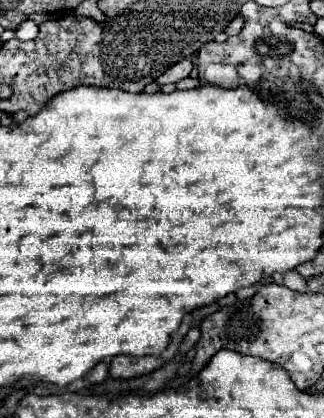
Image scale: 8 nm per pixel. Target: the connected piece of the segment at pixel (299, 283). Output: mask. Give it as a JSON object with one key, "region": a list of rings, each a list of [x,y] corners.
{"region":[[[288,271],[288,273],[274,273],[272,275],[274,283],[280,283],[280,285],[286,285],[294,291],[306,291],[306,281],[304,277],[300,277],[296,271]]]}

